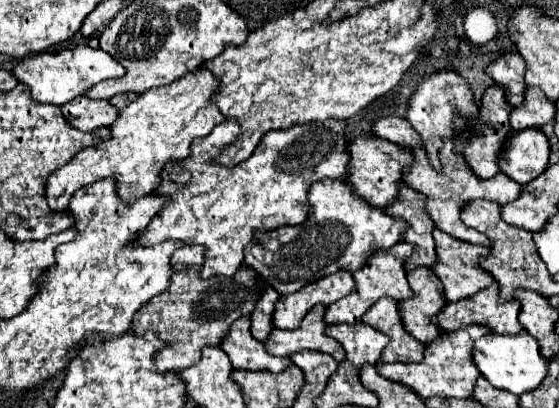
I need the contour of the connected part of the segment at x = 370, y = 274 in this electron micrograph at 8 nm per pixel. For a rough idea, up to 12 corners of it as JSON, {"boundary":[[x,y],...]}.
{"boundary":[[413,246],[377,250],[353,272],[355,288],[325,310],[327,324],[357,324],[381,296],[411,296]]}

